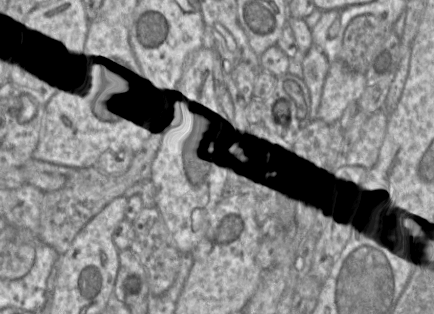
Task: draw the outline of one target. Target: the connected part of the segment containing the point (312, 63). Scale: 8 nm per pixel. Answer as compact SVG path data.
M313 44L303 58L302 66L304 75L302 79L310 92L310 121L312 122L317 119L317 112L330 62L328 62L322 50Z

